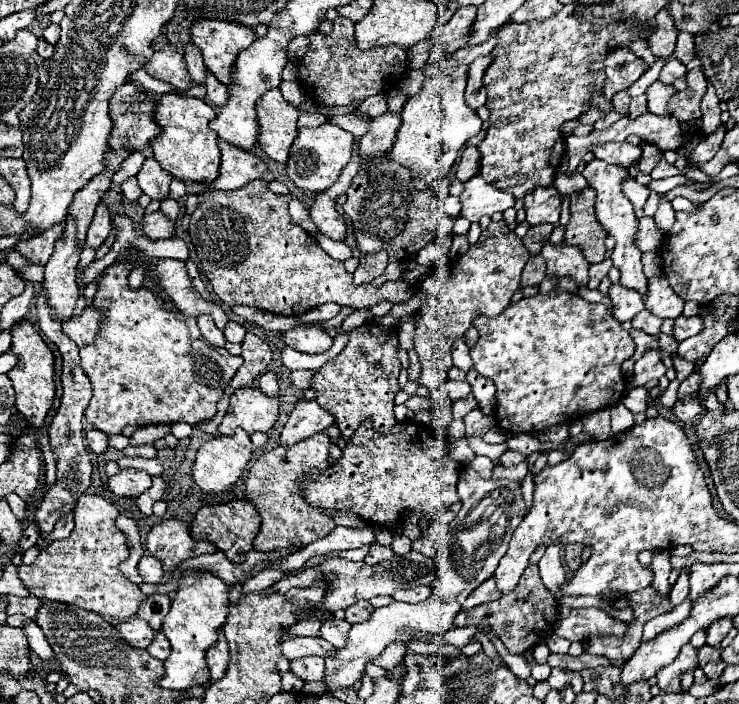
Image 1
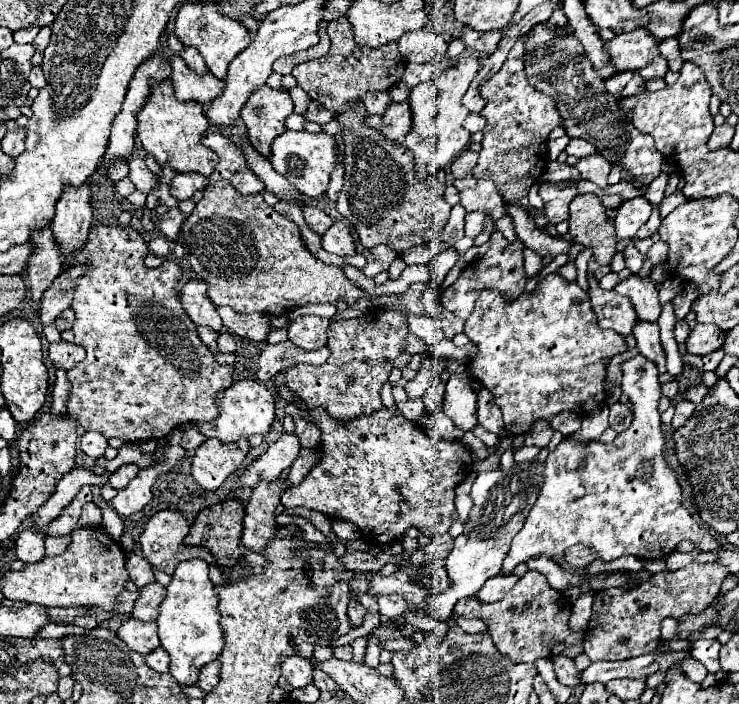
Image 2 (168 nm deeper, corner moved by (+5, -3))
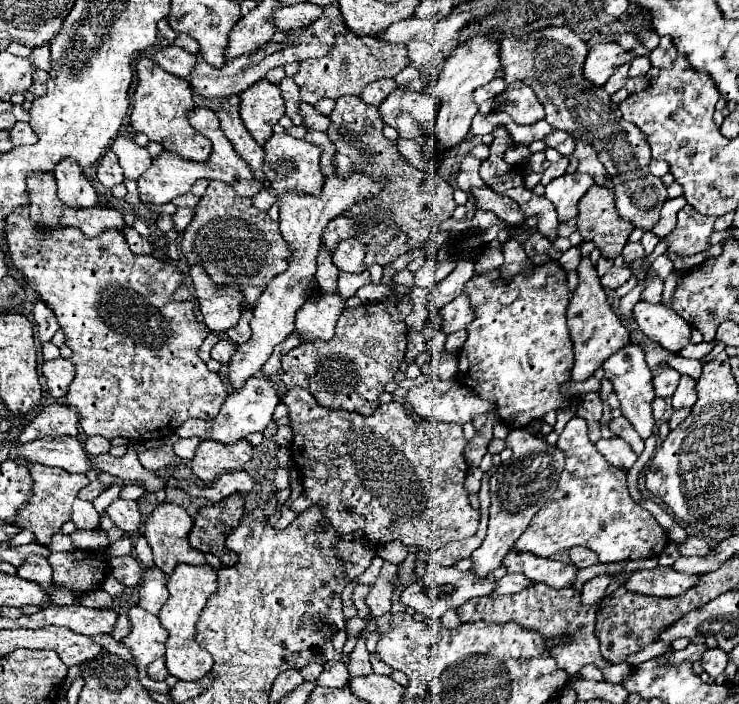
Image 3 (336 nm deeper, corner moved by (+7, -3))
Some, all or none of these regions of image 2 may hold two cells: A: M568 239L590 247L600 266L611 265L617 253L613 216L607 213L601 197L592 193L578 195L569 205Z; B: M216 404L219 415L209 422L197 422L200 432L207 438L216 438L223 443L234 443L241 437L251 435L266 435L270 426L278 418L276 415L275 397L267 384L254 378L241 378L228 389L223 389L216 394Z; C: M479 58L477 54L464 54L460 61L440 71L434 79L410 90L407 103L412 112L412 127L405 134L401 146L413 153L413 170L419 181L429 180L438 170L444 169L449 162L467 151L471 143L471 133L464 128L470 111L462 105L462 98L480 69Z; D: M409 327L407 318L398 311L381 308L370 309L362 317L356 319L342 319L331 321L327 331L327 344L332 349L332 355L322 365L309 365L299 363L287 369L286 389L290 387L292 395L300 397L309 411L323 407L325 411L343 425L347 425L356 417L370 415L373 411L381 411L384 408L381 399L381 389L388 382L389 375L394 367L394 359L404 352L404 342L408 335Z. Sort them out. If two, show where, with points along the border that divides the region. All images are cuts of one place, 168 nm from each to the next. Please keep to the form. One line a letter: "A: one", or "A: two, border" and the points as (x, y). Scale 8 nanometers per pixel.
A: one
B: one
C: one
D: one

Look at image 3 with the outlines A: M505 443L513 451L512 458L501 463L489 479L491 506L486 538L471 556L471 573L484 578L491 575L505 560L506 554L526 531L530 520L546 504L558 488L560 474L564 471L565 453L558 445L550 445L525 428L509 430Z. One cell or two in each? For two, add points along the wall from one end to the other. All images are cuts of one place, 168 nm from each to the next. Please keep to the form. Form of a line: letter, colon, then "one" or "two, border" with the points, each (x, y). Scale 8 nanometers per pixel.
A: one

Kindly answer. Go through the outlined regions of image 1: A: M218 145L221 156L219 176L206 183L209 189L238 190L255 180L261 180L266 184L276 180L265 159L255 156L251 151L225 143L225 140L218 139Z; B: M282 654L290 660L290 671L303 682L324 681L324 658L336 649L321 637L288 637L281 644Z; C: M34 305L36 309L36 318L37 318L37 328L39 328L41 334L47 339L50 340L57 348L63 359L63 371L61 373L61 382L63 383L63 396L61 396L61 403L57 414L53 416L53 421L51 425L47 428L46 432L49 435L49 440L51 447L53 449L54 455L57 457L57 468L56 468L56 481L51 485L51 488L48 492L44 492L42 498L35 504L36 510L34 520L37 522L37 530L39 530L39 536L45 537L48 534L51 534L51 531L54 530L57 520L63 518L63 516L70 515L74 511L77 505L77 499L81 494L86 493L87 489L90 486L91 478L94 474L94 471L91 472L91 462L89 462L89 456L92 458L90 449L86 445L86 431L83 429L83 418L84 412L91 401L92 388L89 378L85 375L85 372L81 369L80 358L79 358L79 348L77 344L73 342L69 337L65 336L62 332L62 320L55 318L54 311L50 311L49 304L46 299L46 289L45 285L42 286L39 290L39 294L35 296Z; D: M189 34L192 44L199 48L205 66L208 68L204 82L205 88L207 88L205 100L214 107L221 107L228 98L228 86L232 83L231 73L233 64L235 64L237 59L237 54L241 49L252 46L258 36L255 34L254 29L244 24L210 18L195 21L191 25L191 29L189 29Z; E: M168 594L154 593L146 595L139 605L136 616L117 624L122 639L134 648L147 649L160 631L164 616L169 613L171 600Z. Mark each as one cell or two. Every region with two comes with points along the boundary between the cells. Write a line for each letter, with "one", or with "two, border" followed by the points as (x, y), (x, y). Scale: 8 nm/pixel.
A: one
B: two, border (323, 659), (318, 655), (306, 655), (290, 661)
C: one
D: two, border (208, 72), (211, 72), (219, 81), (227, 86)
E: two, border (136, 616), (141, 617), (156, 631)

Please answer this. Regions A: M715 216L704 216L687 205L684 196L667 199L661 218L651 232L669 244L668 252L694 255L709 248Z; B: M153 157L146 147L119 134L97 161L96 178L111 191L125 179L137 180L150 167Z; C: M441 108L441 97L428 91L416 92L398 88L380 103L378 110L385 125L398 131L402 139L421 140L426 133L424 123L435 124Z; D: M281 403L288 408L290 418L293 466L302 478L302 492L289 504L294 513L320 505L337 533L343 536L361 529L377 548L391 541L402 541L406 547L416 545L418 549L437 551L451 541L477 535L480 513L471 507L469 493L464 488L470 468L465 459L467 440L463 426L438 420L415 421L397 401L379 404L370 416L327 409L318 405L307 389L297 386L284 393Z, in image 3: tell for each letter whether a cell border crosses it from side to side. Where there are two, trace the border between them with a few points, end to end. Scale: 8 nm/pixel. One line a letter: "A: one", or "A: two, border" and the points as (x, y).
A: two, border (686, 205), (676, 214), (675, 226), (665, 239)
B: two, border (109, 150), (117, 156), (119, 166), (125, 178)
C: one
D: one

